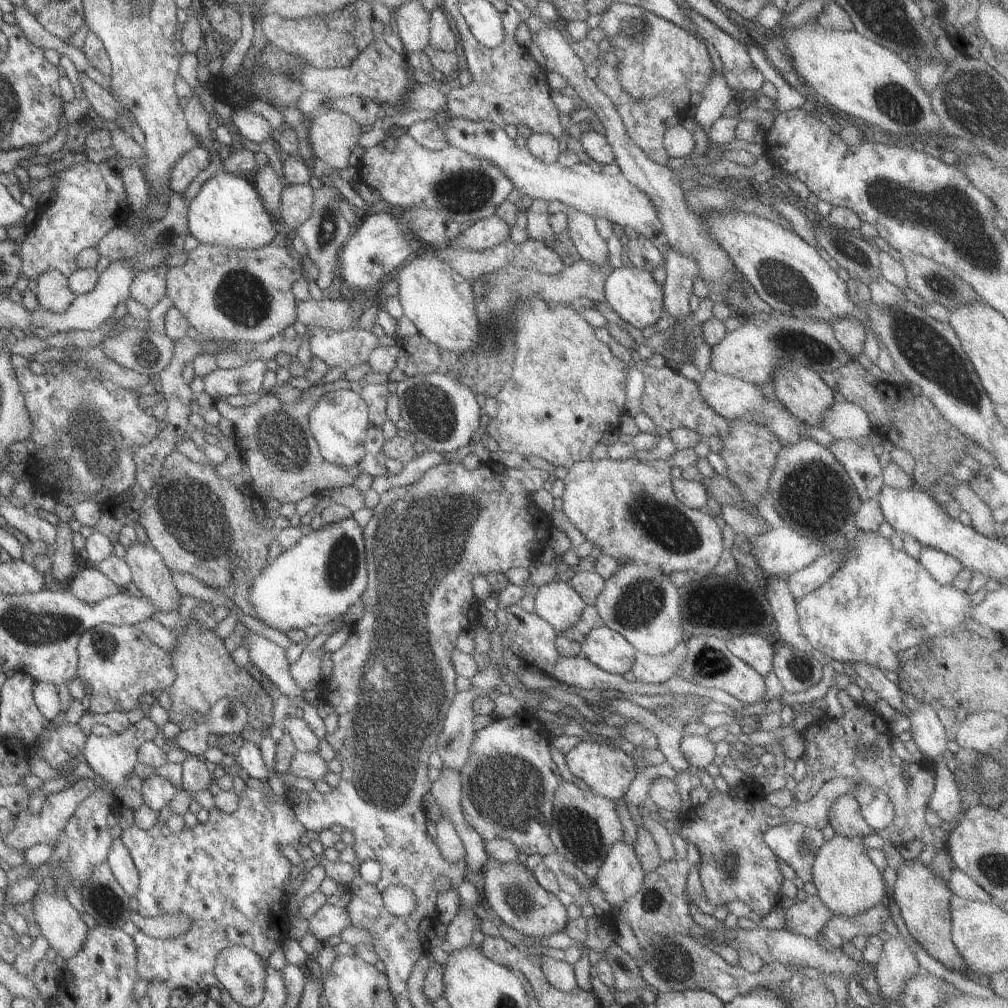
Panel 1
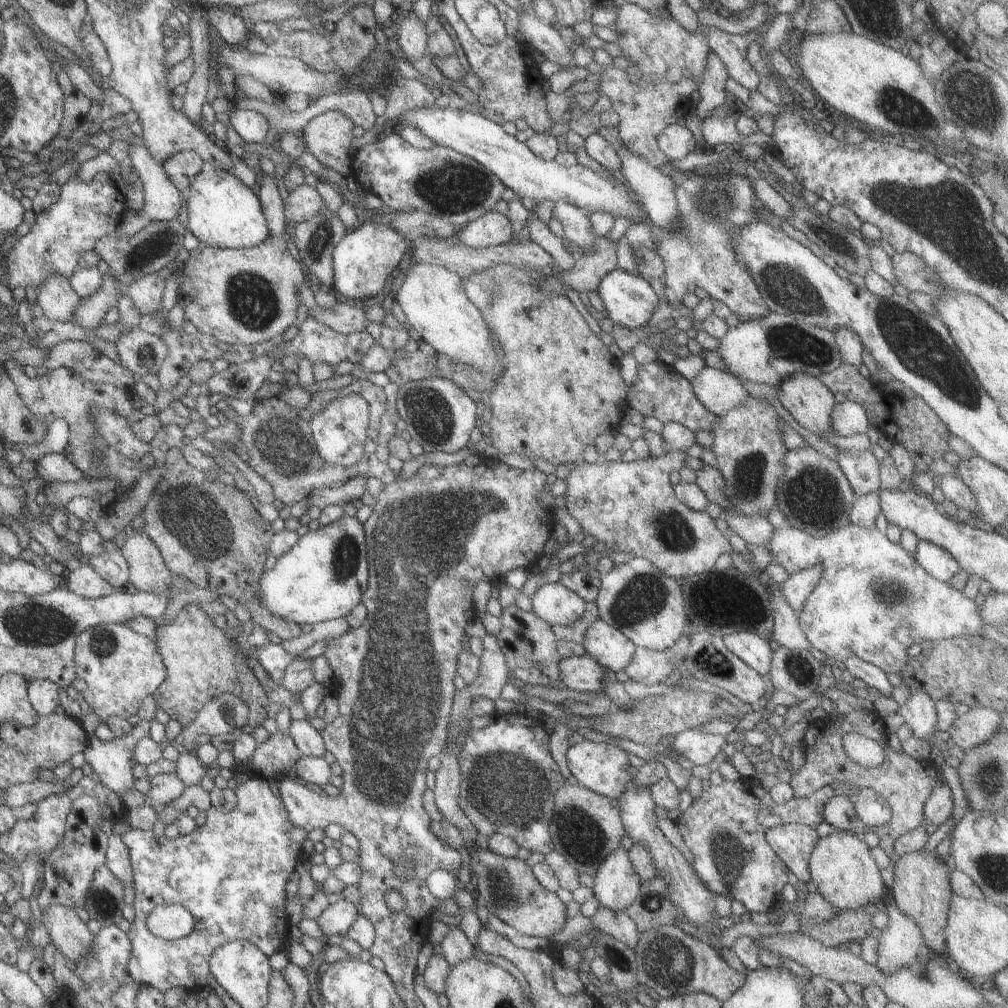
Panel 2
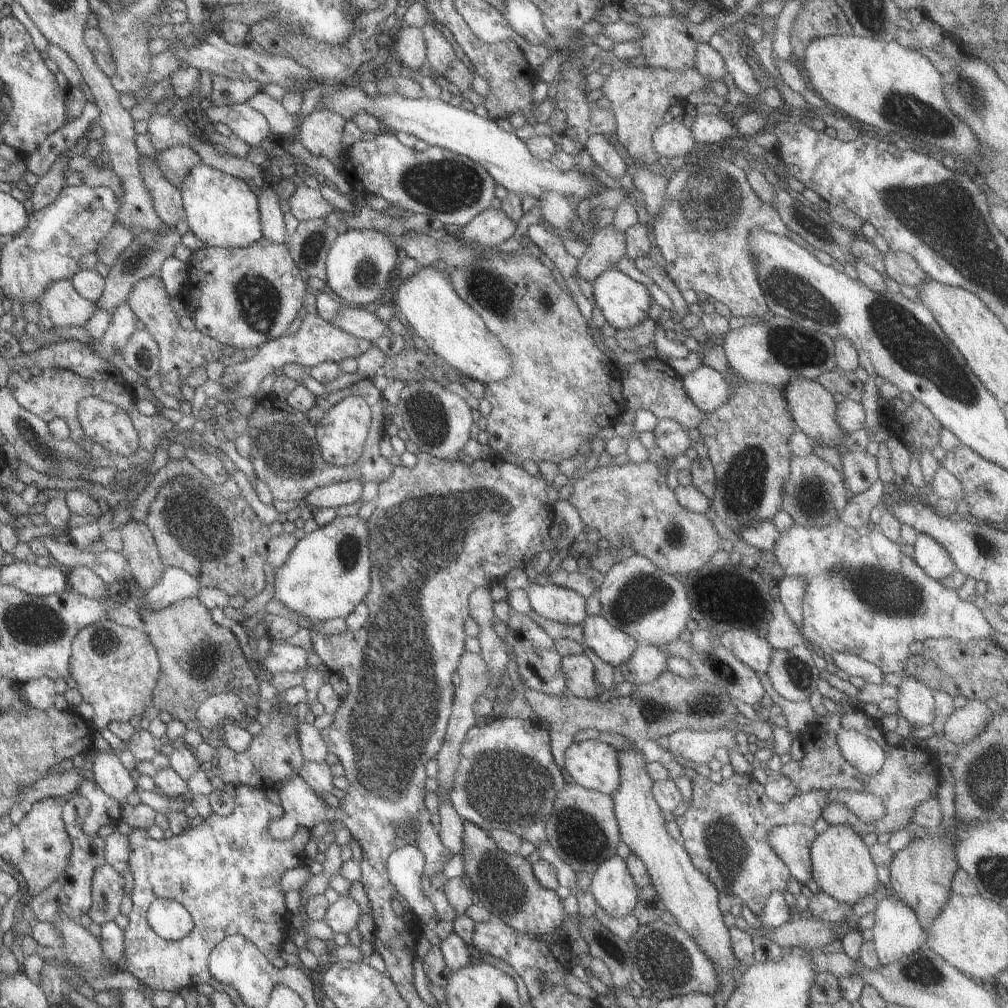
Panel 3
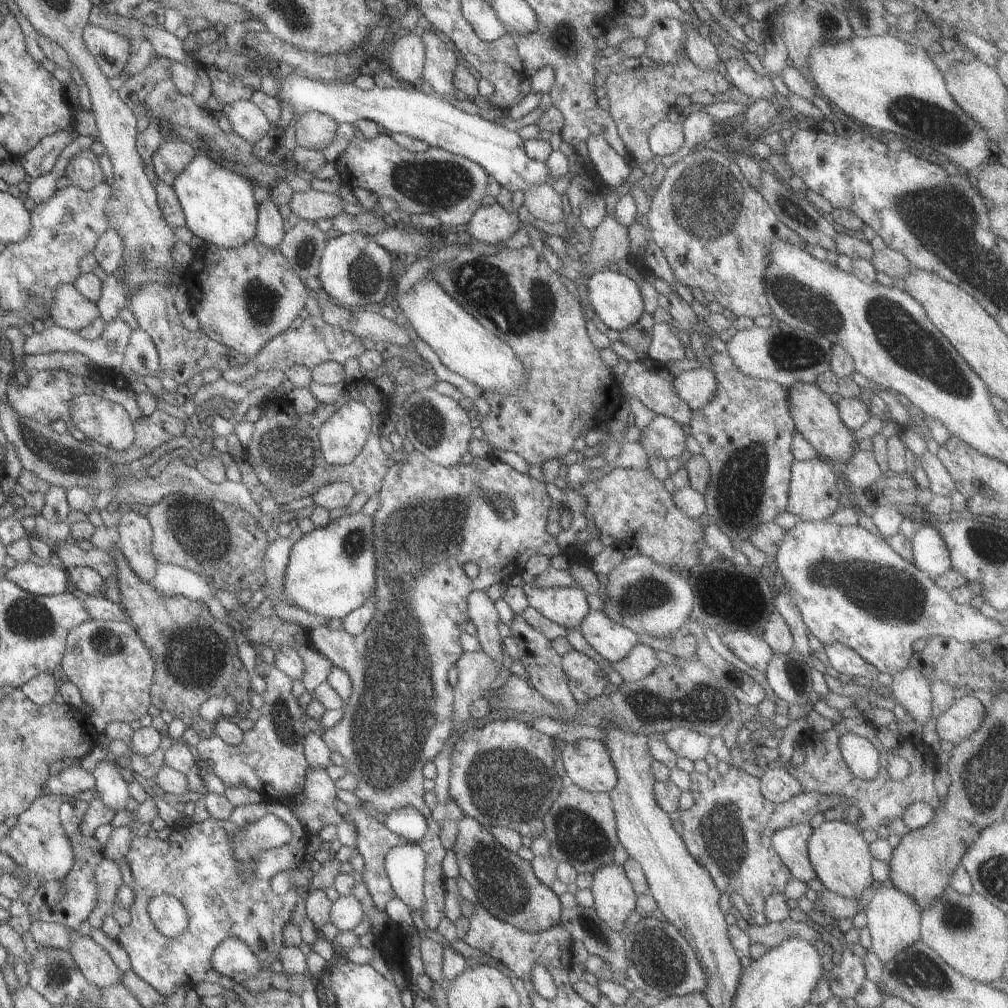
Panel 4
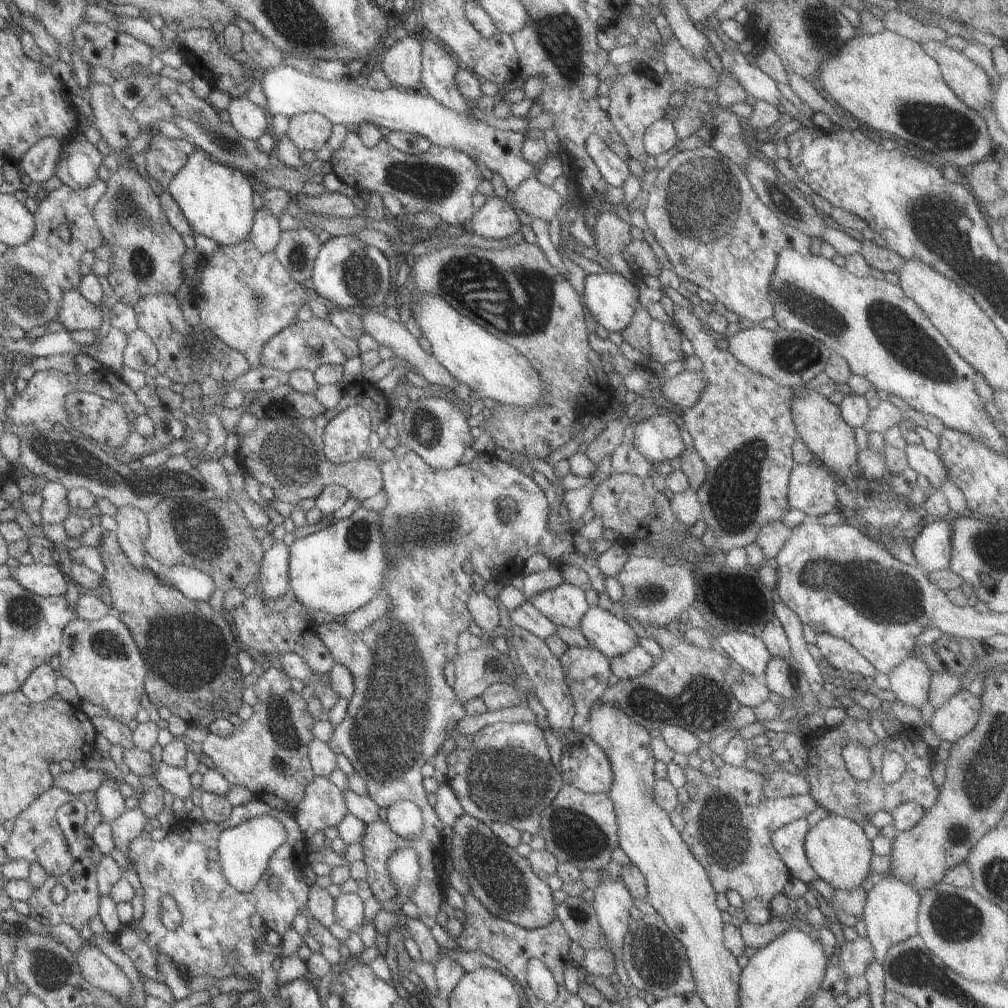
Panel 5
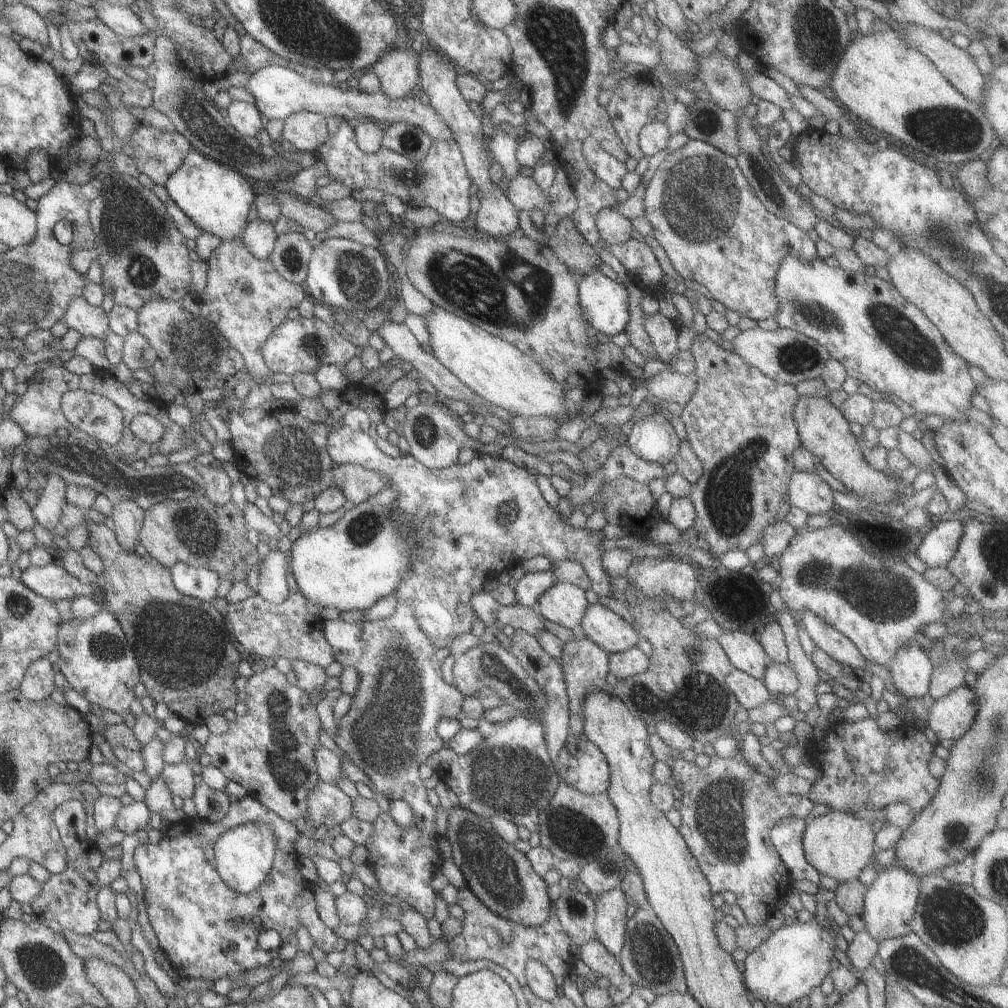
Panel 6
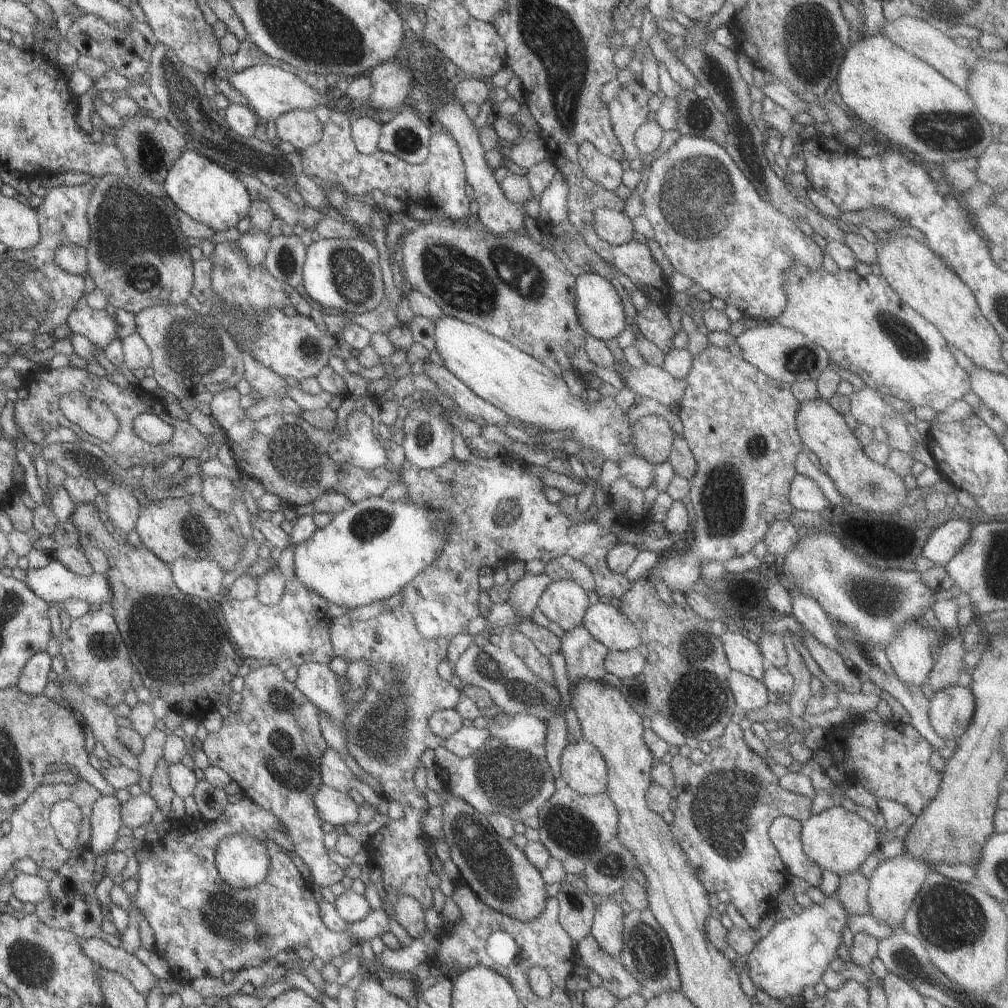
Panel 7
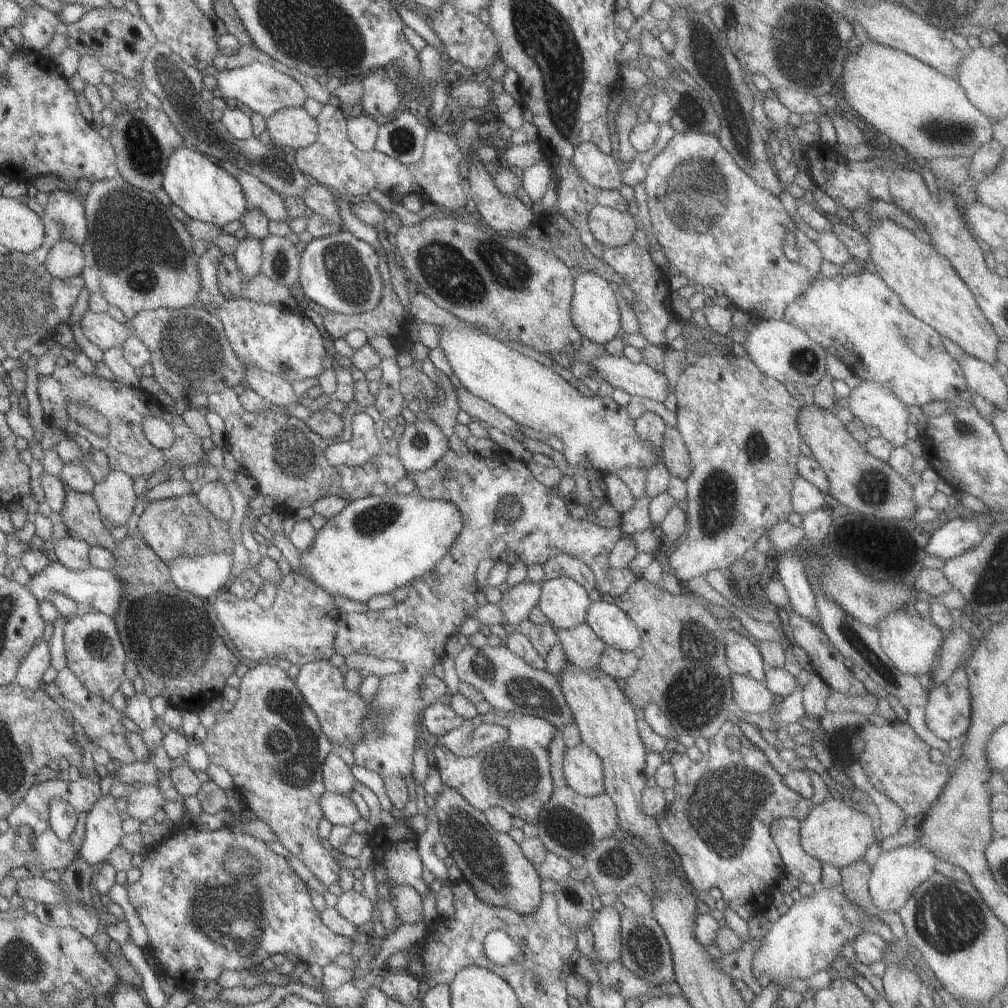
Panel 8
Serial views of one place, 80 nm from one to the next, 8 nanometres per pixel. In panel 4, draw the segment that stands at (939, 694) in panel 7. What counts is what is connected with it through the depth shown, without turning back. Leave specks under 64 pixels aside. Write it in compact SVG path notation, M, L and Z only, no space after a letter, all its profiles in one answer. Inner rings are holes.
M970 693L954 700L935 720L935 729L940 740L955 745L979 728L985 709Z

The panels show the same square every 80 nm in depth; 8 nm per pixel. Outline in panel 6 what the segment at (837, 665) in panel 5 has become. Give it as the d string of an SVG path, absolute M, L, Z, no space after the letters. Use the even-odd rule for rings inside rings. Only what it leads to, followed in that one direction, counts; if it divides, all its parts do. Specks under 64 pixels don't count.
M801 611L794 614L795 620L801 620L807 636L813 641L815 647L835 659L840 665L847 664L851 669L864 668L864 658L856 649L856 646L834 628L825 624L809 611Z

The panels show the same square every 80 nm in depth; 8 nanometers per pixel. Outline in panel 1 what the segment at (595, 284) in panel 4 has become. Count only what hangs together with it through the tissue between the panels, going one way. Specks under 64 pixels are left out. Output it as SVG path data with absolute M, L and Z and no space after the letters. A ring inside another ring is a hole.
M631 265L613 268L605 277L602 291L605 304L607 304L624 323L631 324L631 326L645 332L647 332L664 313L661 287L655 283L651 272L637 270L637 268L633 268Z

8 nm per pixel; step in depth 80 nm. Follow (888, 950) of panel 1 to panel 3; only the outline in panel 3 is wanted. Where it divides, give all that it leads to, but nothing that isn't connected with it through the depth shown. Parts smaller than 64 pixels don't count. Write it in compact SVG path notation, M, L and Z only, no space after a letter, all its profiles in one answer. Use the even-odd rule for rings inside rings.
M882 891L876 896L876 904L873 912L873 926L871 926L871 932L873 936L871 938L871 944L879 962L879 965L887 965L891 962L897 962L899 958L903 956L909 956L913 954L917 948L923 946L925 942L925 933L919 925L919 920L915 916L915 912L903 904L895 894L890 891Z

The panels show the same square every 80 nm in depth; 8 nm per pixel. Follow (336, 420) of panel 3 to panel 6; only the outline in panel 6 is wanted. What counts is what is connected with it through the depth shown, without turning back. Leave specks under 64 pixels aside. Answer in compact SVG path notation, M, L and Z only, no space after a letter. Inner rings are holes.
M355 407L349 409L345 414L341 415L341 418L339 418L337 422L330 425L326 434L325 450L335 464L351 463L352 465L359 465L366 469L376 470L386 477L388 482L387 487L391 488L393 492L397 492L397 496L391 505L390 517L393 519L402 519L403 523L407 523L408 519L410 519L410 522L414 525L414 540L418 543L418 555L410 562L410 567L402 574L398 585L393 589L392 593L396 600L396 607L389 616L381 620L359 623L346 623L338 619L323 620L322 622L322 633L332 650L334 660L339 662L343 667L347 665L354 668L358 676L357 688L352 694L349 710L338 720L336 733L332 736L332 739L335 746L345 754L346 758L367 776L369 782L371 782L370 790L373 793L377 792L381 794L388 802L398 799L404 800L412 808L414 823L409 828L401 828L395 823L387 821L384 817L372 822L371 834L363 844L366 850L365 864L367 868L371 870L371 874L373 874L373 878L375 878L375 882L377 882L376 891L381 900L386 903L395 903L396 901L404 900L409 904L411 909L423 915L423 918L429 919L433 916L434 902L436 899L436 892L431 889L429 882L431 878L433 878L433 874L439 871L443 858L437 848L438 835L435 833L433 821L435 808L429 805L427 801L425 794L426 789L421 783L422 780L418 777L418 768L429 754L438 751L443 746L451 749L455 754L462 755L467 754L469 750L475 748L477 743L481 740L481 735L476 729L461 729L457 727L454 735L451 736L447 742L444 742L439 738L435 730L440 718L450 718L457 721L457 716L460 713L463 696L453 685L448 685L441 679L439 666L443 662L443 659L449 656L449 645L453 638L461 633L469 633L471 624L476 620L474 612L469 606L469 599L482 590L482 586L487 579L492 579L494 572L505 570L509 564L515 564L515 562L519 562L519 560L528 559L535 555L544 556L551 562L563 559L578 562L585 571L585 574L589 577L590 589L595 592L597 597L601 595L610 596L610 580L613 579L613 577L610 577L601 566L602 550L597 548L597 544L599 544L599 541L603 538L602 533L599 531L588 532L585 528L574 529L567 526L566 519L561 518L556 510L552 509L543 497L541 497L541 493L535 483L535 475L529 474L526 468L516 466L511 463L511 461L504 460L500 455L477 454L470 462L467 462L467 464L455 462L445 469L428 469L426 466L421 465L420 462L417 462L409 453L403 453L401 456L395 458L383 454L375 447L373 440L371 440L367 433L369 432L369 426L371 426L371 422L369 421L369 417L367 417L367 413L362 408Z

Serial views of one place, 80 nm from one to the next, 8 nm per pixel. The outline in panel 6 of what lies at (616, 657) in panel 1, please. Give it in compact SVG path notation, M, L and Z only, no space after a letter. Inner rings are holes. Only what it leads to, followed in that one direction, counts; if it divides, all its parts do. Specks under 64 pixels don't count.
M600 603L588 605L579 621L579 628L585 637L609 655L635 646L639 637L627 621Z

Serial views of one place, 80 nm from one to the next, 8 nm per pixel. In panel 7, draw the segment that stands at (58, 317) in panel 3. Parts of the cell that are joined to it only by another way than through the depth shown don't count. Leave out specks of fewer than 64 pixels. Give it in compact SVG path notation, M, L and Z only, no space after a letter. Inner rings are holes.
M79 302L69 311L64 322L71 333L85 336L99 349L103 349L113 339L119 339L116 336L113 317L107 314L105 309L93 310Z

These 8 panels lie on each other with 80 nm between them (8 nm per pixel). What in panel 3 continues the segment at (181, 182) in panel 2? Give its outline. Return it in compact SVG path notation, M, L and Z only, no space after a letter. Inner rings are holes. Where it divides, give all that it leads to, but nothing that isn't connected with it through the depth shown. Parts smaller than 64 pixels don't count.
M173 144L167 146L165 150L157 152L153 156L155 168L161 170L161 176L171 184L179 186L179 182L185 178L185 174L200 162L199 156L193 152L189 146Z

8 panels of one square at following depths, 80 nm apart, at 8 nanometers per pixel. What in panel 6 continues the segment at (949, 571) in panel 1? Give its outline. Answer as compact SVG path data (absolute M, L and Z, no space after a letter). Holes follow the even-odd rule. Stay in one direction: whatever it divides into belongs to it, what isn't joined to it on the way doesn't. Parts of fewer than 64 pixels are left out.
M957 518L938 520L935 526L921 535L921 542L917 542L917 550L913 551L929 568L945 567L955 554L961 533L962 524Z

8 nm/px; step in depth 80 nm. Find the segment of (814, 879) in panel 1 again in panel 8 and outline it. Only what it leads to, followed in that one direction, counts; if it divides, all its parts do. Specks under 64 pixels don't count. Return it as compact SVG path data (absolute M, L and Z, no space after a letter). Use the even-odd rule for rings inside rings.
M832 796L813 806L800 824L798 842L803 852L817 858L821 863L827 862L839 869L862 859L865 850L873 844L873 837L876 835L872 831L870 818L865 813L856 811Z

